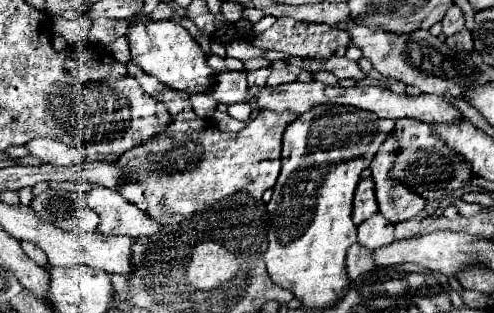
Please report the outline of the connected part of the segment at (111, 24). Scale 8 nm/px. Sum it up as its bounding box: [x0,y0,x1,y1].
[89,18,129,46]

